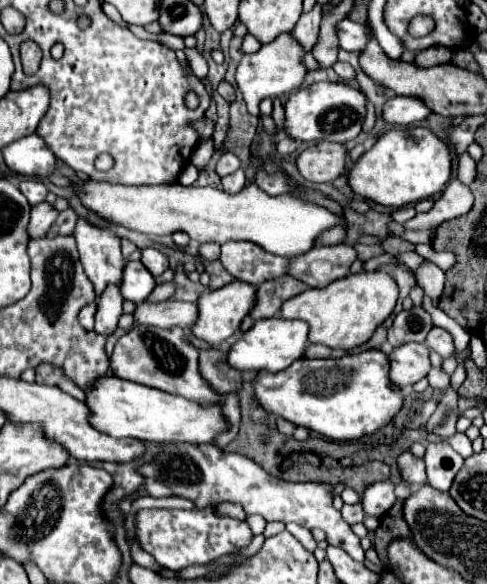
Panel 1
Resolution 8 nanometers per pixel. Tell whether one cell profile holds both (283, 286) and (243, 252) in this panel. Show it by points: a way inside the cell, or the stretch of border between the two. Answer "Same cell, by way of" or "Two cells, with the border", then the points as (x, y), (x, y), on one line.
Two cells, with the border (257, 288), (262, 283), (264, 283), (264, 281), (277, 279), (278, 277), (281, 277), (282, 275), (286, 274)

